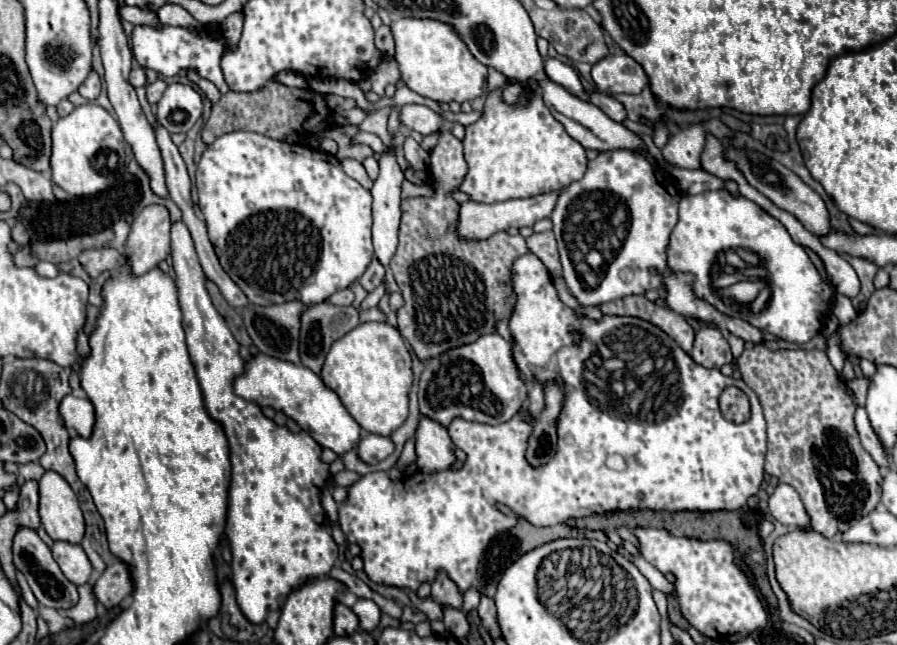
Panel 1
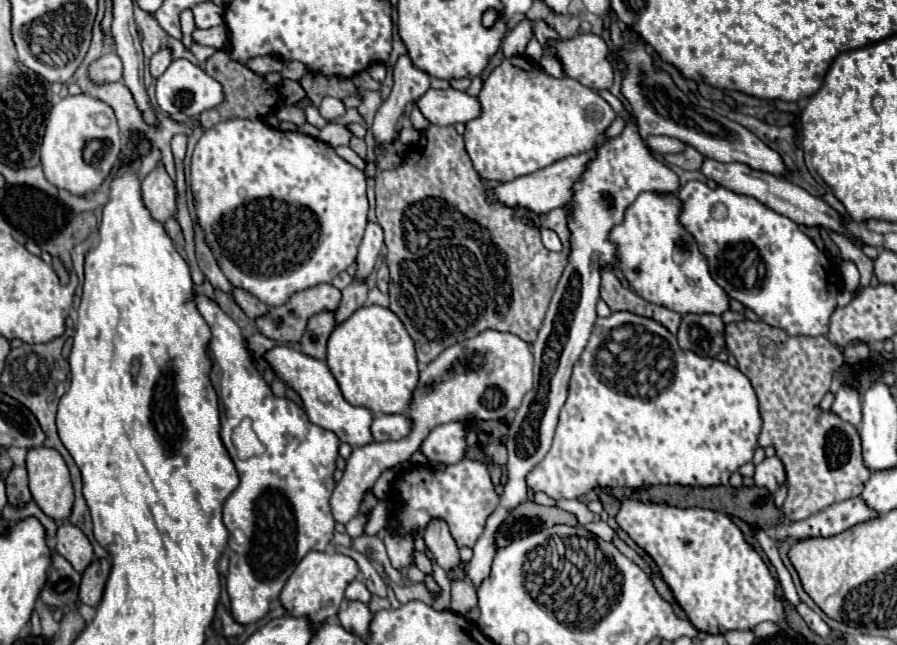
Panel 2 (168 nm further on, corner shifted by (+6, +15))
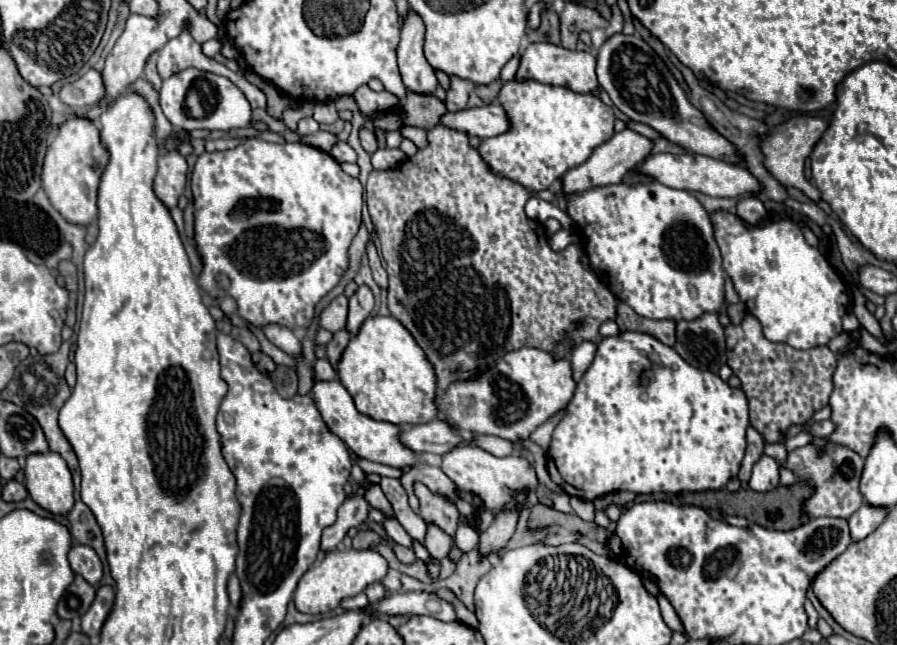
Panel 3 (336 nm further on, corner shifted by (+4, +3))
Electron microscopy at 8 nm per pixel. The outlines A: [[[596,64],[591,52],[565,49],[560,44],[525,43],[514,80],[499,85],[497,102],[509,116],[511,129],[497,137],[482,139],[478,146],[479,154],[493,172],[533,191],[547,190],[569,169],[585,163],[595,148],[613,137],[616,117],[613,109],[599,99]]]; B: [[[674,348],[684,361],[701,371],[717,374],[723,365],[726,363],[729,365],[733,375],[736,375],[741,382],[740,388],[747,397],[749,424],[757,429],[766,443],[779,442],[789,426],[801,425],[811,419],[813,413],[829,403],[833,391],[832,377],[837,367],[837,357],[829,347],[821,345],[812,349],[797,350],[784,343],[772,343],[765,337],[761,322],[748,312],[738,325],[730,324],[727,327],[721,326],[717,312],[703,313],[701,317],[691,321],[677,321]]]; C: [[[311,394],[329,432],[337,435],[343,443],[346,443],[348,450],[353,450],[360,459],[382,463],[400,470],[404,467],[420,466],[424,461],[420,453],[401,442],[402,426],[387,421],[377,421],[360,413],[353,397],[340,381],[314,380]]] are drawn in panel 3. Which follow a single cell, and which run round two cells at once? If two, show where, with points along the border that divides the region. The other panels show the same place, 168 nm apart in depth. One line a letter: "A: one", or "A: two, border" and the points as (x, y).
A: two, border (514, 80), (531, 79), (544, 83), (559, 84), (576, 92), (593, 92), (597, 94)
B: two, border (724, 327), (725, 345), (726, 362)
C: one

